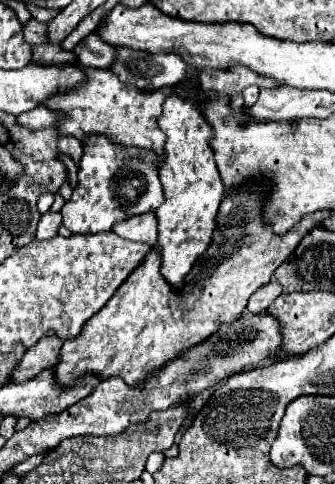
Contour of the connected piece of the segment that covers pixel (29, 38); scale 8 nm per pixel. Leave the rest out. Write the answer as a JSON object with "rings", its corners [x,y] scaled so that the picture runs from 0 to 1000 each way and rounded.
{"rings":[[[87,39],[75,52],[69,52],[69,76],[87,93],[122,93],[122,89],[140,89],[140,48],[116,48],[104,39]]]}

